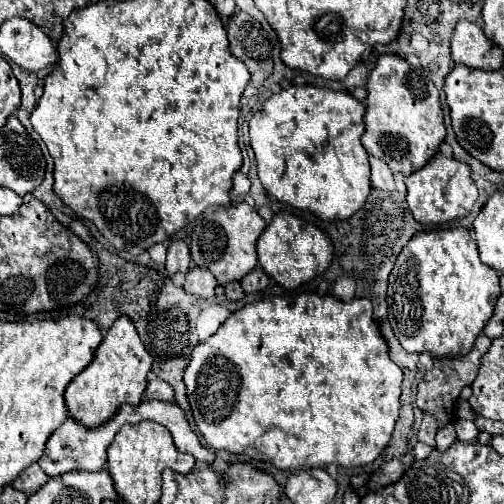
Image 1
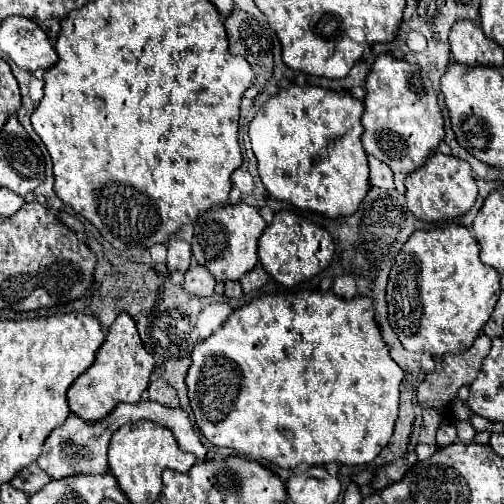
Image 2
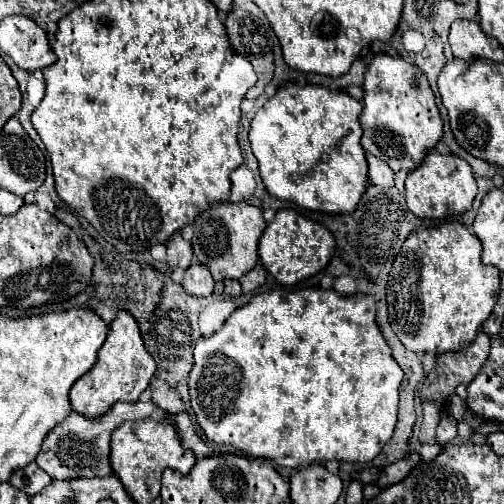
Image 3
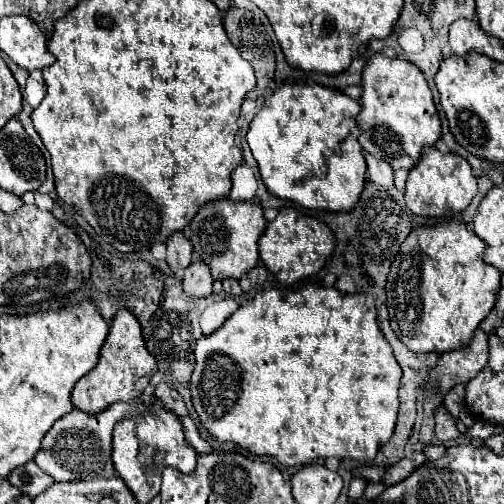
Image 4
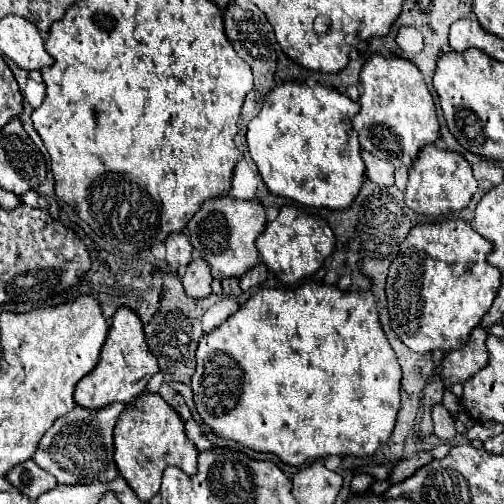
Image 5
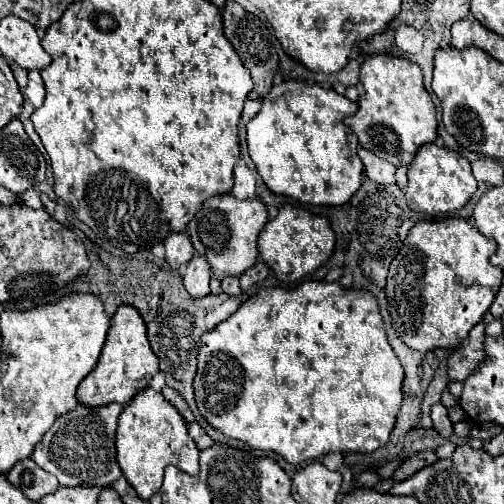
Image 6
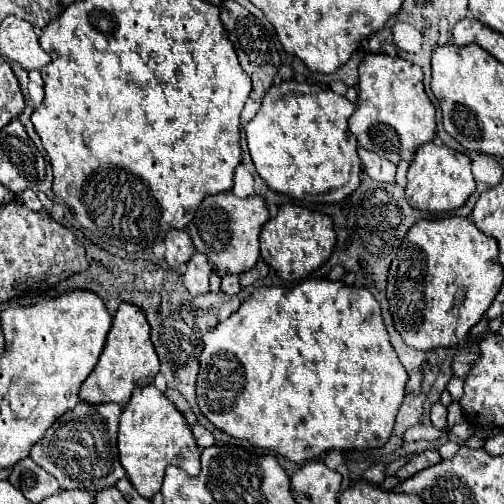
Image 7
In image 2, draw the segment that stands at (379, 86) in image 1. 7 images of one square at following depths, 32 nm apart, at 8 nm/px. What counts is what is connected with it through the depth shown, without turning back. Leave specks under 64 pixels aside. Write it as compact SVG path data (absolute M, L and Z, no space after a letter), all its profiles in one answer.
M380 54L366 76L366 98L362 114L362 146L368 154L386 162L394 172L406 172L420 168L428 154L432 154L438 142L444 138L444 120L438 108L438 96L426 76L426 72L406 60L390 54Z

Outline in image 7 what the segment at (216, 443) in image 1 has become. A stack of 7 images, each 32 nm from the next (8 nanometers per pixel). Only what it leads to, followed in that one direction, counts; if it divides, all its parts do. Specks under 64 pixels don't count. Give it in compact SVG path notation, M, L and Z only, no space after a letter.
M312 278L312 280L302 280L294 288L282 288L282 286L262 286L258 288L246 302L240 304L240 308L230 314L226 320L218 322L214 328L210 328L204 336L204 350L200 356L200 376L198 376L198 404L202 414L220 430L234 438L244 438L252 446L268 448L292 462L308 462L322 452L330 448L376 448L384 446L392 434L394 418L398 414L398 408L404 400L406 394L406 382L408 382L408 372L402 368L402 362L398 360L390 340L388 332L382 322L380 314L380 304L376 298L366 290L366 288L354 288L346 286L340 280L326 280L326 278Z

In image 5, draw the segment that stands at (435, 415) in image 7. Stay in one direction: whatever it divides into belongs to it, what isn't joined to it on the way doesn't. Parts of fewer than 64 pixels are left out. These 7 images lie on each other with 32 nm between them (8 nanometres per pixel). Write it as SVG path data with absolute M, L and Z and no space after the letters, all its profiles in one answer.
M436 404L432 406L432 420L434 420L434 434L442 440L452 440L456 436L456 430L454 430L454 420L450 416L450 412L442 406L442 404Z

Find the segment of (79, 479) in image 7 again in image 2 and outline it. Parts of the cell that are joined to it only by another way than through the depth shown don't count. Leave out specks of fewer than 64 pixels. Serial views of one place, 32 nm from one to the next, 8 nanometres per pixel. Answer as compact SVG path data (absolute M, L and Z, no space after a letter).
M148 400L148 402L138 402L138 404L116 404L116 408L106 418L102 418L98 422L86 422L80 416L70 414L62 426L58 426L56 430L50 432L50 436L44 442L42 454L38 456L36 462L50 478L56 478L56 480L60 480L64 476L66 478L76 476L76 474L104 474L104 472L110 472L108 470L108 444L110 444L112 432L118 430L126 422L136 422L136 420L144 420L144 418L168 426L174 432L174 436L178 438L178 446L184 452L192 452L198 460L214 458L214 450L208 448L206 444L202 444L202 440L194 432L194 426L192 426L188 414L182 408L170 410L170 408L164 408L164 406Z

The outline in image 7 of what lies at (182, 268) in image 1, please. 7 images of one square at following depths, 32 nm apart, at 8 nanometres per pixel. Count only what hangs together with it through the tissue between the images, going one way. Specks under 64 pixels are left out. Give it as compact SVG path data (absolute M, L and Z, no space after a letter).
M174 228L164 238L164 244L166 244L166 262L174 270L178 270L182 264L186 264L194 254L194 244L192 244L186 230L176 230Z

